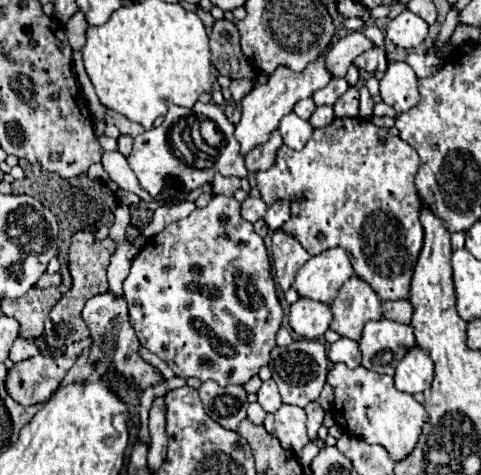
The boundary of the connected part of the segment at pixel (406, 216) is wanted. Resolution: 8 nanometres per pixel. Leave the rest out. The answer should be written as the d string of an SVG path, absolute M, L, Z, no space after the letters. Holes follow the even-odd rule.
M335 118L329 126L325 128L317 128L313 132L313 136L309 138L309 142L305 144L303 150L291 150L289 146L281 146L277 150L277 156L275 156L275 162L269 170L259 170L255 174L255 182L257 182L257 190L261 194L261 200L271 206L279 200L291 200L291 218L281 226L281 232L287 232L291 234L311 256L317 256L329 248L343 248L347 254L349 254L349 260L353 264L353 270L355 274L365 280L381 300L403 300L409 296L409 284L411 284L411 276L413 276L413 268L415 268L415 262L417 262L417 256L419 256L419 250L421 250L421 244L423 244L423 228L419 224L419 208L421 208L421 202L419 202L419 196L417 196L417 188L415 188L415 174L417 174L417 168L419 168L419 156L417 152L405 144L403 140L399 140L399 136L391 136L389 130L385 128L377 128L373 126L369 120L363 120L363 118ZM379 140L385 140L385 144L381 144ZM297 194L303 194L305 200L299 204L295 202L295 196Z

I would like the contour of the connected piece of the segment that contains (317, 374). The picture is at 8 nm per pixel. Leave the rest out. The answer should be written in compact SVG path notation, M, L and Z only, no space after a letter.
M297 340L285 348L275 346L271 350L269 370L273 374L273 380L279 386L283 404L295 404L295 406L305 408L309 402L317 400L317 396L327 380L327 368L329 368L329 364L327 364L325 346L317 340Z

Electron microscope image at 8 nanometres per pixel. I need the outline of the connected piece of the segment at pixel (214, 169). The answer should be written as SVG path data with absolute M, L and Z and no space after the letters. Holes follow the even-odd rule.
M197 102L191 110L181 110L179 106L171 106L165 122L159 128L145 130L133 140L133 152L127 158L131 170L139 178L139 184L143 190L147 190L151 196L161 194L169 178L177 178L185 192L193 192L205 184L211 184L217 174L221 176L247 176L245 160L241 156L241 146L235 138L235 126L227 120L223 106L209 102ZM197 122L203 126L203 122L211 122L215 128L215 142L197 142Z

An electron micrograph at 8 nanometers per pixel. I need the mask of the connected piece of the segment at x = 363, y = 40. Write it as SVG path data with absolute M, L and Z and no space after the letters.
M355 30L333 44L331 52L327 54L327 68L335 78L343 78L355 56L363 54L369 48L373 48L373 42L361 30Z

